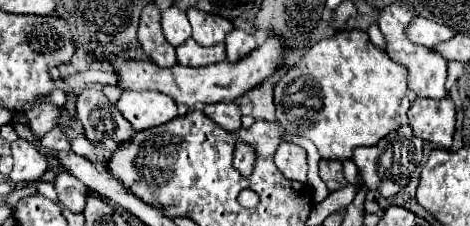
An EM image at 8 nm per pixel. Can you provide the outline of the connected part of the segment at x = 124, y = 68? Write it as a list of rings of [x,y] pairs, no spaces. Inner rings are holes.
[[[269,35],[265,43],[261,43],[251,55],[247,55],[245,59],[241,59],[235,65],[223,61],[223,63],[215,63],[211,67],[191,69],[191,67],[183,67],[177,63],[171,69],[161,69],[161,67],[155,67],[155,63],[151,63],[151,61],[133,61],[133,59],[125,59],[119,55],[97,57],[97,61],[107,61],[113,67],[113,71],[117,75],[117,85],[125,91],[159,91],[163,95],[169,95],[175,103],[195,107],[199,103],[209,105],[209,103],[235,101],[237,97],[245,95],[249,89],[263,83],[275,71],[279,71],[283,55],[285,55],[283,41],[277,35]]]

